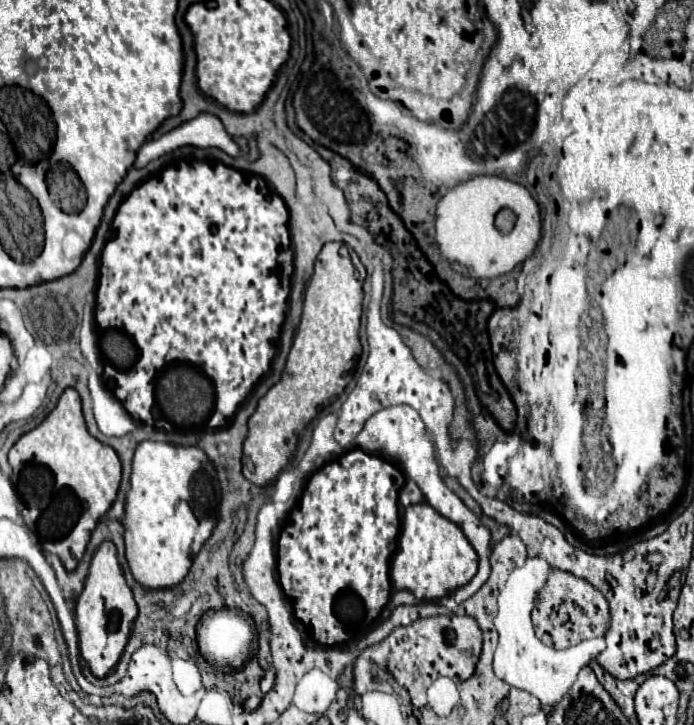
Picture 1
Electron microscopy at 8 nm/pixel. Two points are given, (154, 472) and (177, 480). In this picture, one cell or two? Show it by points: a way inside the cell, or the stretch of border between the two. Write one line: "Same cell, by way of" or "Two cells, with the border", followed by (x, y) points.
Same cell, by way of (162, 472)

